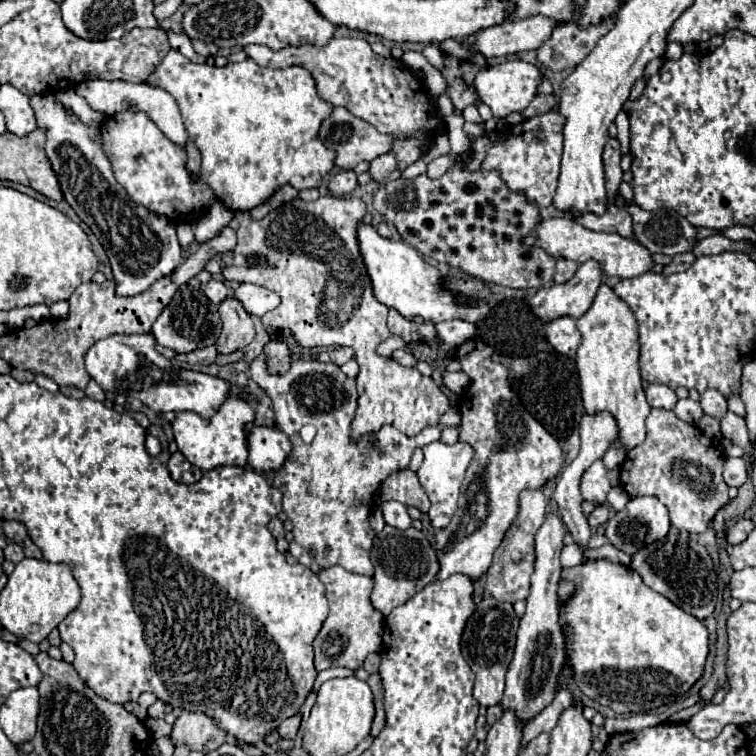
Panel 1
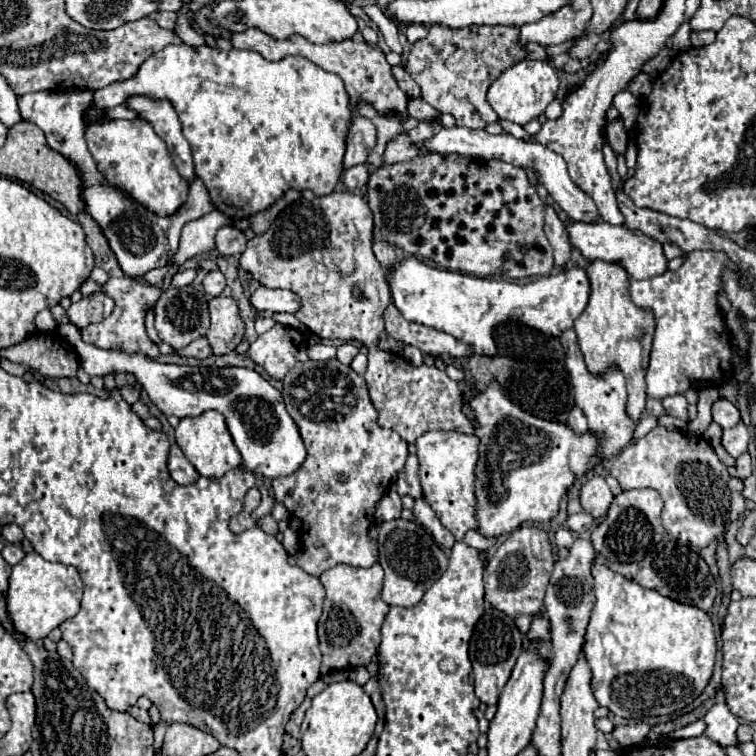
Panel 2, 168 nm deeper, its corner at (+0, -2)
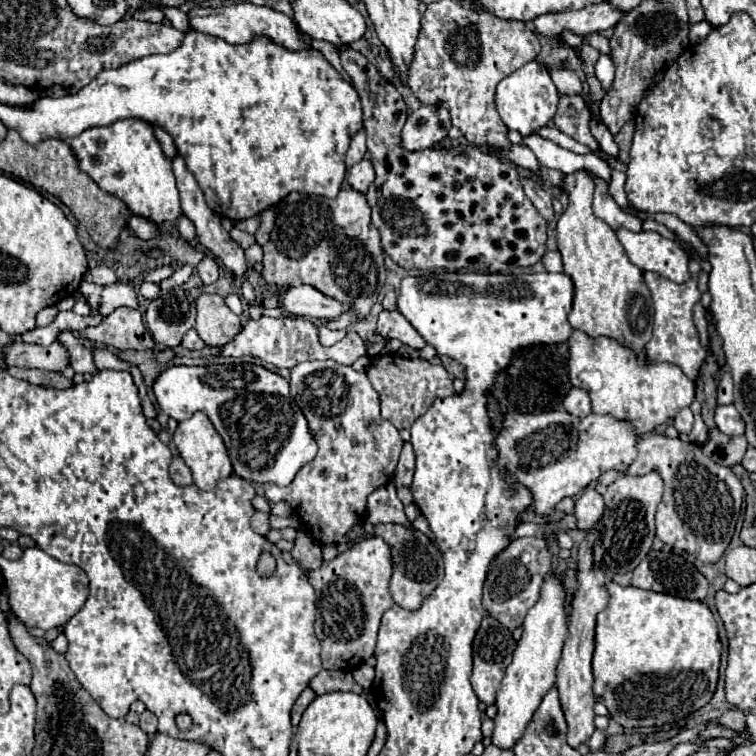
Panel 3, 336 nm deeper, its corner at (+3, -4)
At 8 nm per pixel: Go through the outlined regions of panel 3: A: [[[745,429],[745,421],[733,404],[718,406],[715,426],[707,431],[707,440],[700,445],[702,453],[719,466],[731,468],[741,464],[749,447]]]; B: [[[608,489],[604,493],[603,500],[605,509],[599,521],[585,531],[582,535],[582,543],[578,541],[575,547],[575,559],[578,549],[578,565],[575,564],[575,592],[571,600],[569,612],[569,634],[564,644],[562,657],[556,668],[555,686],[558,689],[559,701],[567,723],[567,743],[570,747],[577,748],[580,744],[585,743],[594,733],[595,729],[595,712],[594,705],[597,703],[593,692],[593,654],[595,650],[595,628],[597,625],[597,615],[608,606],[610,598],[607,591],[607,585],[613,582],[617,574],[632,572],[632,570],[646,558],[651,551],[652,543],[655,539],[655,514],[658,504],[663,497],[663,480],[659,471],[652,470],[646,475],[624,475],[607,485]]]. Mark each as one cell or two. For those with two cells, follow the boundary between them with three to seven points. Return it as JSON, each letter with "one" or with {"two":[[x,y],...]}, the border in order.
{"A":{"two":[[715,426],[732,436],[744,434]]},"B":"one"}

